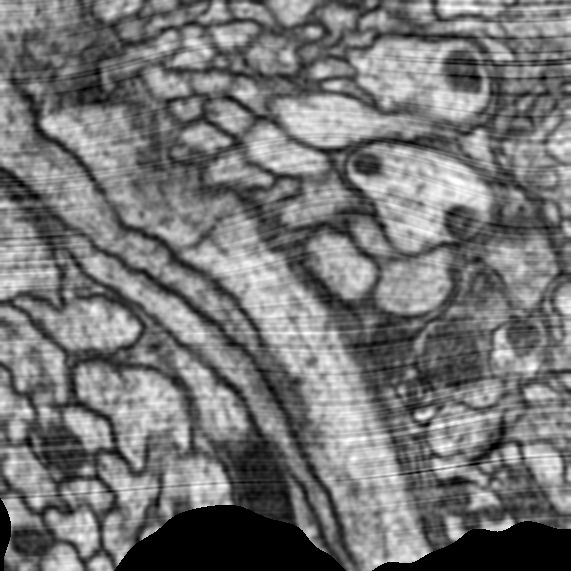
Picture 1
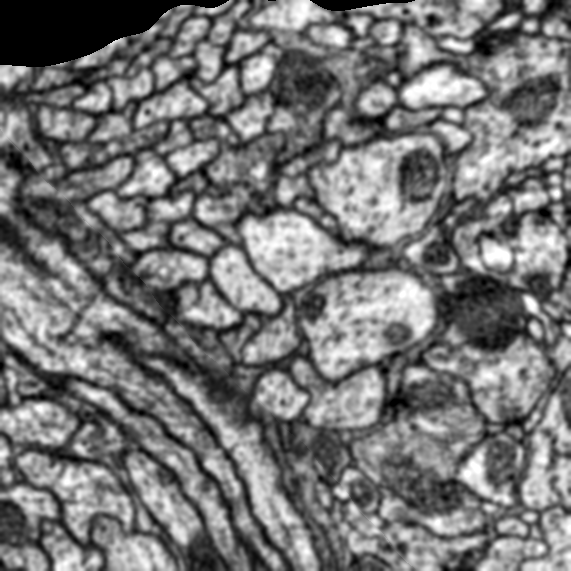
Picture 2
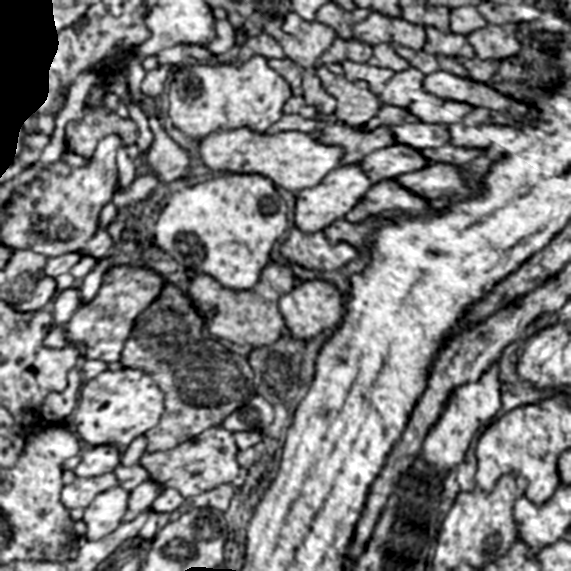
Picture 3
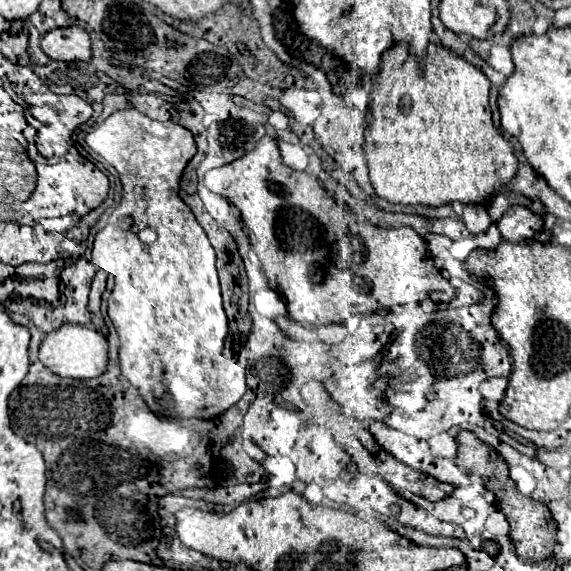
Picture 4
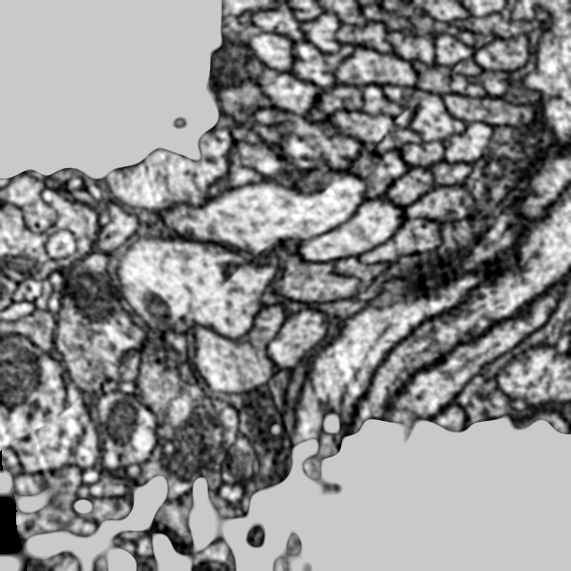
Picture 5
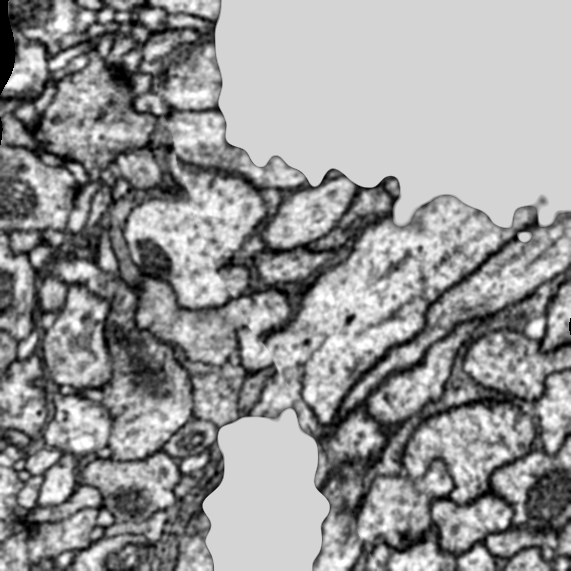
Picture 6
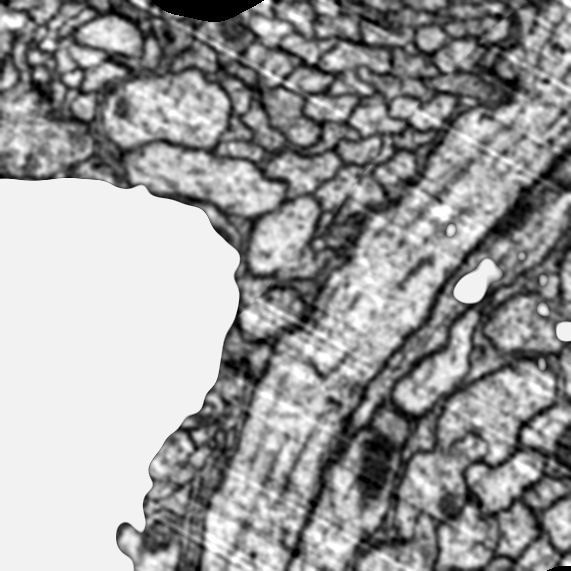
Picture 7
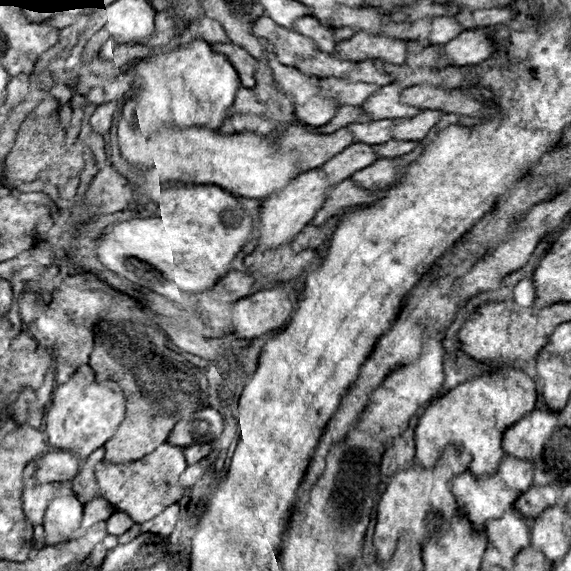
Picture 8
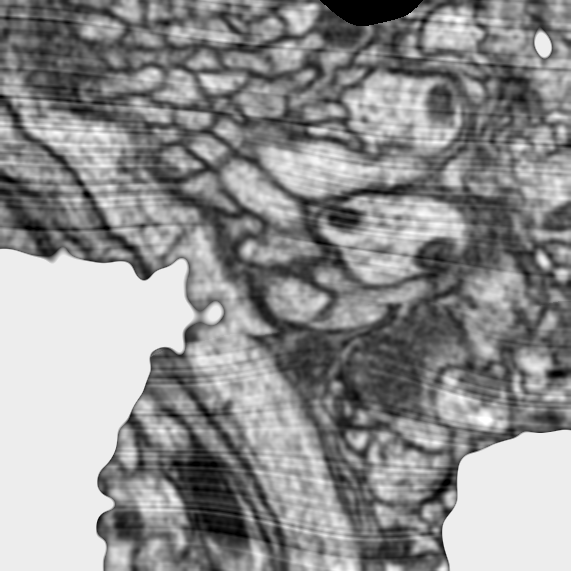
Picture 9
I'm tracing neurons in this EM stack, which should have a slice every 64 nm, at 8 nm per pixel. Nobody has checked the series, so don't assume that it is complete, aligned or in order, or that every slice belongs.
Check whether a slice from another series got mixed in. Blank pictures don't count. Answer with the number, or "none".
4

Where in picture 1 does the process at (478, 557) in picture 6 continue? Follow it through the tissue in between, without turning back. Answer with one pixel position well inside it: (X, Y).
(122, 546)

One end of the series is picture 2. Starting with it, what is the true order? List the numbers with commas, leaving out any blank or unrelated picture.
2, 5, 1, 9, 3, 8, 7, 6

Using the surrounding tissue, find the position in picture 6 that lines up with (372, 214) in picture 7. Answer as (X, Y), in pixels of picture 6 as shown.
(381, 219)

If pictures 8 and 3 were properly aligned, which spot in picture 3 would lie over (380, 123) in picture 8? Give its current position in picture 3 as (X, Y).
(424, 127)

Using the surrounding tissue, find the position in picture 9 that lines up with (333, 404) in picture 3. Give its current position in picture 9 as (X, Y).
(269, 393)

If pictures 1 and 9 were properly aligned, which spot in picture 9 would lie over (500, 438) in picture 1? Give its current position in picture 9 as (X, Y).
(443, 485)

